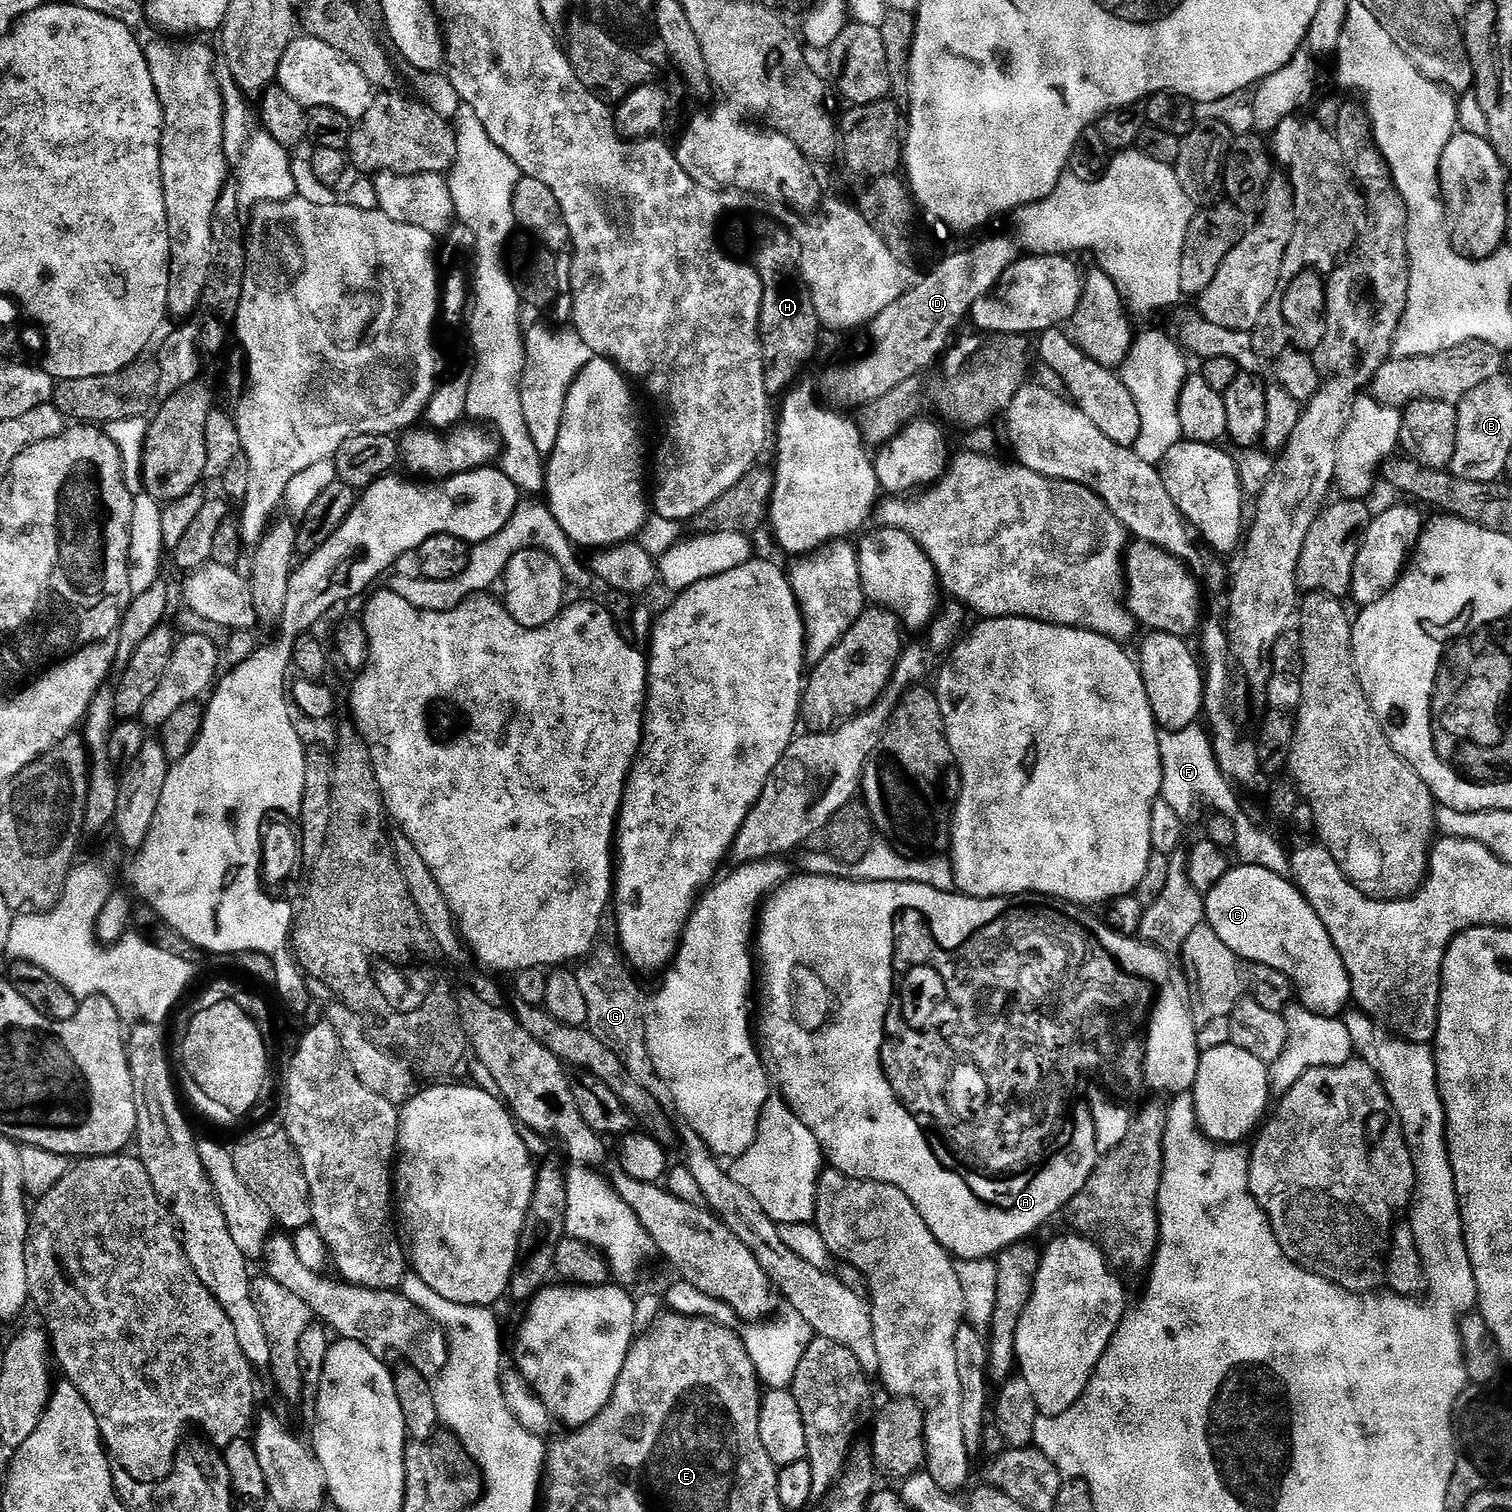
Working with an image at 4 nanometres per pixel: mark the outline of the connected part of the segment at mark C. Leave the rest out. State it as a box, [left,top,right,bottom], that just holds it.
[1204,864,1352,1017]

